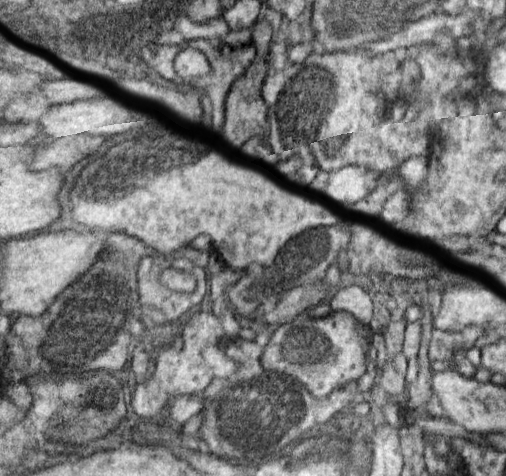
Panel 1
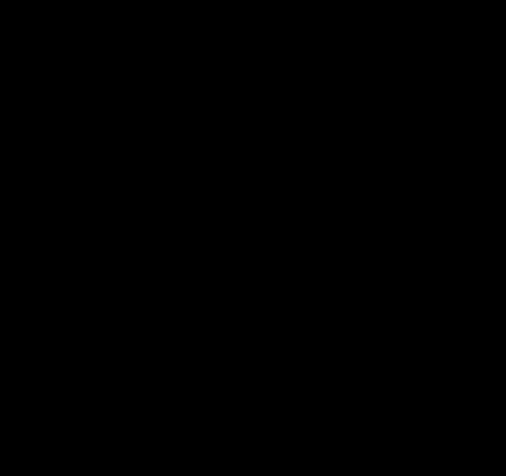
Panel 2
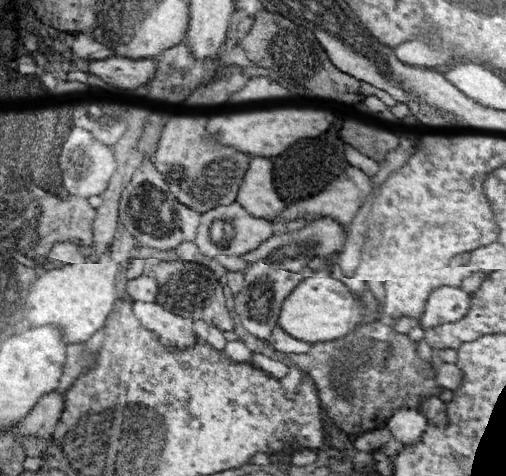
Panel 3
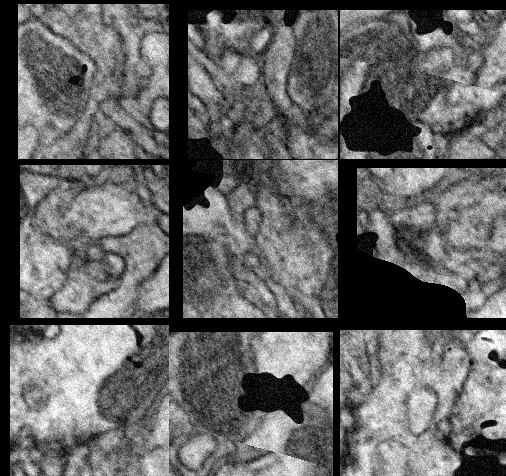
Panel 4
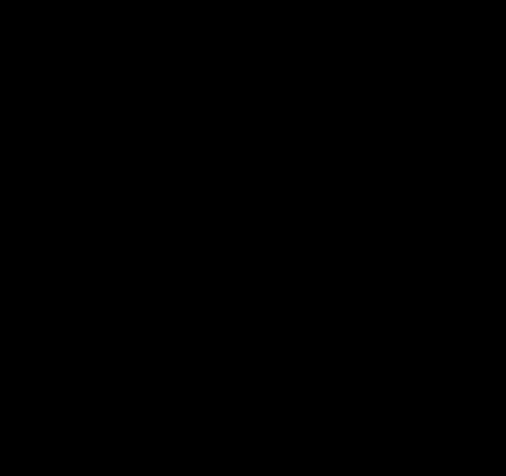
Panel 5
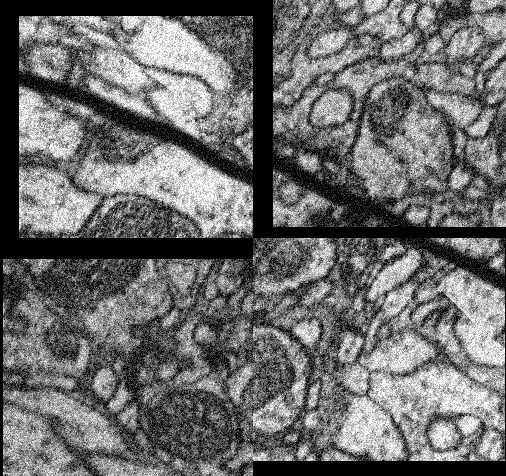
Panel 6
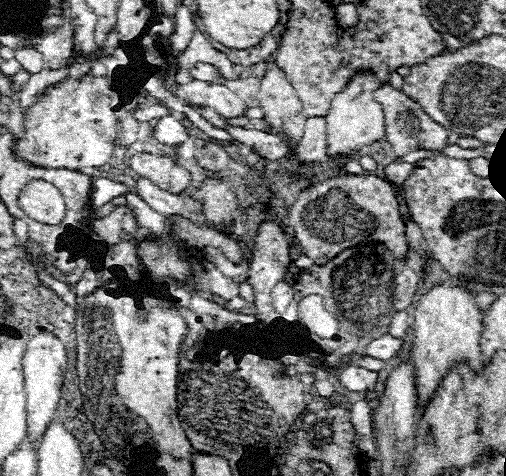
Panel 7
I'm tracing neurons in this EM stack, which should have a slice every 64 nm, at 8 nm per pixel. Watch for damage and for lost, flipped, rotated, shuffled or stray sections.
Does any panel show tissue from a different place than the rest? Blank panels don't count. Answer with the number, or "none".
3

